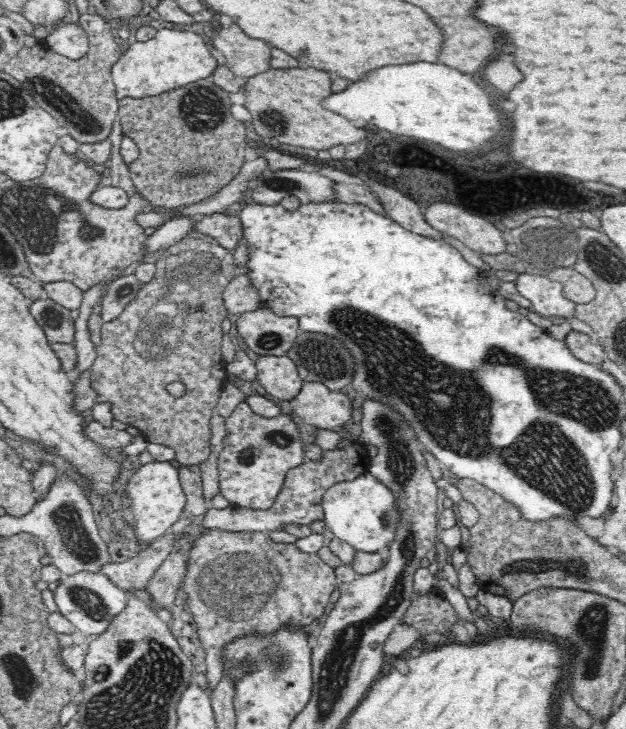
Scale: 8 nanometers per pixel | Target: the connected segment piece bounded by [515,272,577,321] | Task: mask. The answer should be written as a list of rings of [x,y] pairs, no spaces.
[[[521,274],[515,281],[518,292],[531,302],[530,310],[548,316],[574,318],[577,303],[564,296],[562,283],[550,280],[545,275]]]

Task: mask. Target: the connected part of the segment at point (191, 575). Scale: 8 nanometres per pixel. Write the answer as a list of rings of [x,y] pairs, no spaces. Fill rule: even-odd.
[[[210,528],[189,550],[188,572],[183,580],[188,610],[197,623],[197,636],[205,653],[208,690],[220,682],[225,672],[226,645],[248,635],[273,635],[282,627],[305,627],[324,614],[337,588],[334,568],[317,554],[302,552],[295,543],[272,542],[265,532],[228,532]]]

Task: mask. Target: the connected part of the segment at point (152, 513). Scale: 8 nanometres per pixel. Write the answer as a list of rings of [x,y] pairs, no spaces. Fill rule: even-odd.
[[[153,460],[135,469],[124,484],[124,493],[124,503],[130,509],[129,520],[138,543],[154,541],[165,535],[172,524],[186,515],[187,498],[179,479],[179,468],[172,466],[170,460]]]

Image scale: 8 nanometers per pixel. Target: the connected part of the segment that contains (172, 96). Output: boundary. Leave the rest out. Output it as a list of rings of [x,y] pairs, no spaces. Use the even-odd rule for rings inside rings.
[[[211,78],[156,96],[120,99],[118,120],[124,136],[134,140],[139,148],[138,158],[129,164],[131,179],[137,192],[154,206],[178,208],[178,206],[198,204],[226,186],[245,163],[246,127],[242,121],[232,116],[228,92],[216,86]],[[182,172],[188,174],[186,180],[180,180]],[[210,176],[216,176],[216,182],[208,180]]]

